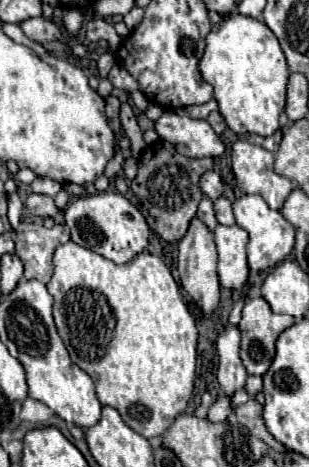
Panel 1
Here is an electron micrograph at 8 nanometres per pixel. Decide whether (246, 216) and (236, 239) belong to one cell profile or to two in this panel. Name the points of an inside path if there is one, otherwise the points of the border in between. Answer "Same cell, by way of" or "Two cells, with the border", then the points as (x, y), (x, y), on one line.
Two cells, with the border (236, 225), (240, 226), (249, 235), (249, 241), (247, 244), (247, 254), (250, 271)

